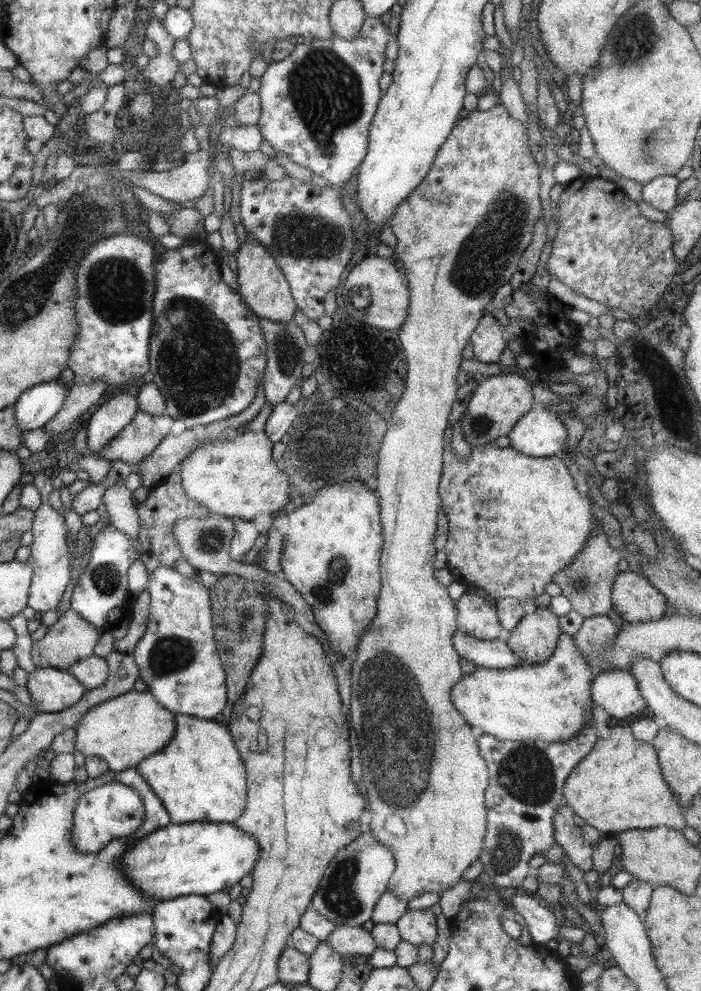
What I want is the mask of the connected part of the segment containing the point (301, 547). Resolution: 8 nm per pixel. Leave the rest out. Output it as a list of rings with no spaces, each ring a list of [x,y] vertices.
[[[360,480],[324,486],[298,509],[288,512],[288,533],[283,536],[280,575],[307,602],[330,648],[349,659],[376,616],[382,588],[380,557],[384,542],[379,500],[376,492]]]

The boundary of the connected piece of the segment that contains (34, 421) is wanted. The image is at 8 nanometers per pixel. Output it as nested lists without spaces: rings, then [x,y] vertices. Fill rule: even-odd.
[[[59,379],[38,383],[21,394],[14,407],[18,429],[36,430],[50,422],[66,400],[69,389]]]

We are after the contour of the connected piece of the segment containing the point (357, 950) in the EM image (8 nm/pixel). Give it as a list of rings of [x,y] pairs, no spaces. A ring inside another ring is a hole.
[[[362,925],[336,927],[322,943],[328,943],[332,951],[342,956],[355,954],[369,956],[377,949],[372,933]]]

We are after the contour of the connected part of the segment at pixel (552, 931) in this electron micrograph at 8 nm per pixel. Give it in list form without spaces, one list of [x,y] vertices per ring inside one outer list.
[[[528,892],[523,895],[514,894],[510,901],[514,912],[524,917],[530,936],[534,938],[533,944],[545,946],[550,940],[556,940],[558,919],[552,913],[550,905]]]

